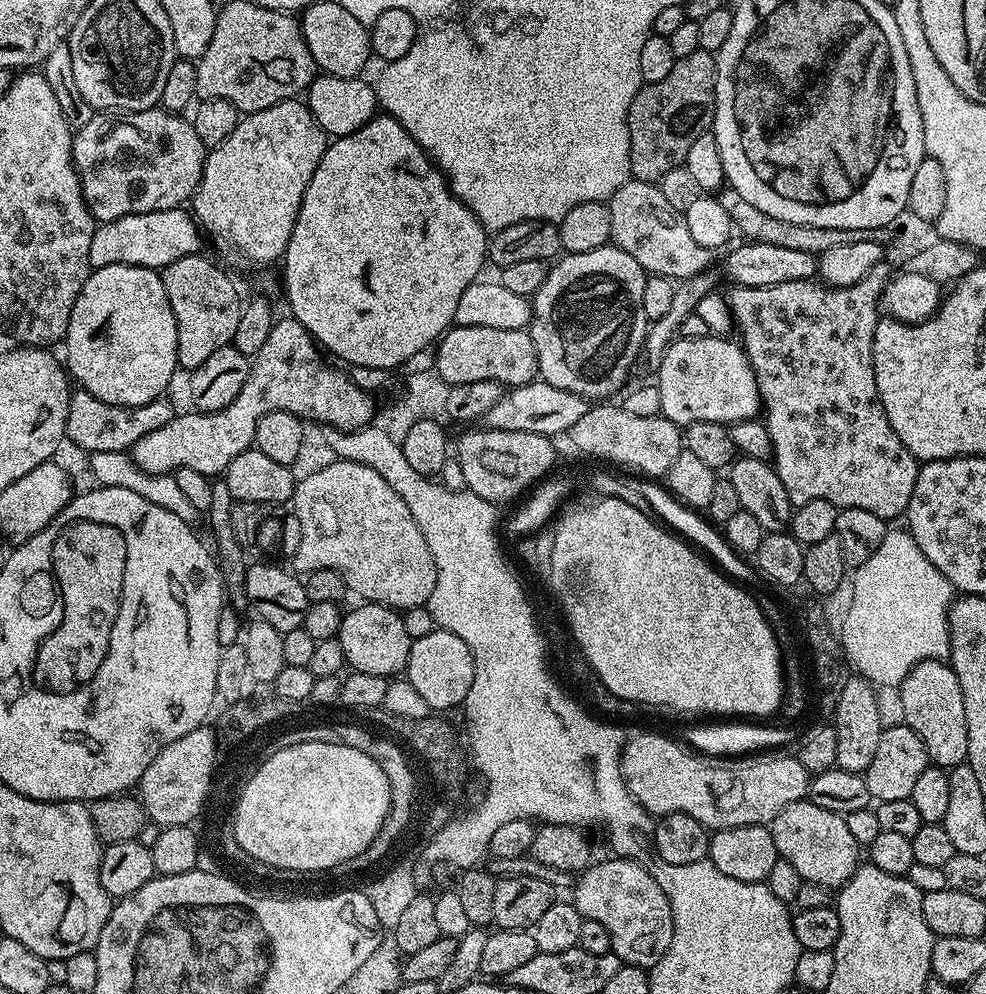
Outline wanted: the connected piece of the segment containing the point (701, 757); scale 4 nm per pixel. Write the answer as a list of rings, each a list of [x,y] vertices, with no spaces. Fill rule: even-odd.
[[[640,732],[625,743],[620,753],[620,769],[630,794],[653,817],[690,814],[690,818],[702,822],[709,830],[755,824],[768,826],[777,814],[790,806],[790,802],[798,802],[808,795],[810,774],[791,751],[769,750],[751,755],[708,756],[677,740],[671,740],[660,732]]]

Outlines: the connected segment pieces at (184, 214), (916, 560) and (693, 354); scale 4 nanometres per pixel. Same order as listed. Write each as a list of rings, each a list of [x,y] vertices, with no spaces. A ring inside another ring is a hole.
[[[179,207],[179,208],[171,208],[171,209],[170,209],[170,210],[158,210],[158,211],[157,211],[157,212],[143,212],[143,213],[142,213],[142,214],[126,214],[126,215],[125,215],[125,216],[123,216],[123,217],[122,217],[122,218],[114,218],[114,219],[113,219],[113,220],[106,220],[106,221],[103,221],[103,223],[101,223],[101,224],[100,224],[100,225],[99,225],[99,227],[97,227],[97,230],[96,230],[96,233],[95,233],[95,234],[94,234],[94,238],[90,238],[90,250],[91,250],[91,251],[92,251],[92,253],[93,253],[93,255],[91,255],[91,256],[90,256],[90,266],[91,266],[91,267],[92,267],[92,269],[93,269],[93,270],[95,270],[95,269],[98,269],[98,268],[101,268],[101,267],[102,267],[102,266],[110,266],[110,265],[111,265],[111,264],[112,264],[112,263],[113,263],[113,262],[114,262],[114,260],[115,260],[115,263],[117,263],[117,264],[129,264],[129,265],[130,265],[130,266],[142,266],[142,267],[143,267],[143,268],[154,268],[154,269],[157,269],[157,270],[162,270],[162,269],[163,269],[163,268],[165,268],[165,267],[166,267],[166,266],[170,266],[170,262],[174,262],[174,261],[175,261],[175,260],[177,260],[177,259],[178,259],[178,258],[186,258],[186,257],[187,257],[187,256],[195,256],[195,255],[197,255],[197,253],[199,253],[199,252],[200,252],[200,251],[201,251],[201,248],[200,248],[200,240],[201,240],[201,241],[202,241],[202,229],[201,229],[201,227],[200,227],[200,225],[199,225],[199,223],[198,223],[198,221],[197,221],[197,219],[196,219],[196,217],[195,217],[195,216],[193,216],[193,215],[192,215],[192,213],[191,213],[191,211],[188,211],[188,210],[185,210],[185,209],[184,209],[184,208],[183,208],[183,207]],[[99,252],[116,252],[116,256],[114,256],[114,260],[113,260],[113,257],[112,257],[112,256],[99,256]]]
[[[889,530],[882,538],[882,546],[878,546],[878,550],[874,550],[874,554],[870,554],[870,558],[866,558],[866,562],[862,562],[855,569],[856,577],[852,580],[852,601],[848,604],[848,613],[844,616],[844,629],[839,629],[838,639],[842,645],[842,656],[845,661],[848,660],[853,664],[855,671],[863,676],[869,684],[877,689],[882,687],[899,688],[900,683],[906,678],[906,674],[910,674],[910,670],[914,670],[914,666],[921,664],[923,660],[943,660],[947,661],[950,656],[950,630],[948,629],[948,609],[951,608],[954,599],[954,589],[952,583],[942,574],[942,570],[938,570],[938,566],[934,566],[934,562],[930,562],[930,558],[926,558],[926,554],[922,554],[922,550],[918,550],[918,542],[914,542],[912,533],[907,530]]]
[[[711,334],[693,340],[677,338],[665,350],[658,371],[662,414],[670,422],[681,426],[694,422],[731,426],[761,415],[762,401],[756,375],[748,355],[735,339]]]

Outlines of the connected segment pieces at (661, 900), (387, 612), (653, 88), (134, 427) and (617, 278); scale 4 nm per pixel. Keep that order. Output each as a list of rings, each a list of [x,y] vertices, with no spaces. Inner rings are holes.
[[[619,858],[611,859],[604,860],[601,864],[593,862],[575,877],[574,887],[570,892],[571,903],[576,905],[585,920],[599,922],[605,927],[606,934],[610,934],[612,951],[616,953],[621,962],[632,964],[635,968],[650,970],[662,958],[662,954],[666,954],[670,946],[672,937],[670,902],[666,894],[662,894],[662,886],[658,886],[658,882],[654,882],[652,875],[638,862]]]
[[[357,603],[357,608],[347,609],[342,618],[339,640],[346,650],[346,665],[351,671],[378,674],[396,678],[407,669],[413,640],[402,626],[402,615],[397,609],[384,604]]]
[[[710,52],[686,54],[686,58],[676,59],[674,70],[662,78],[662,82],[644,84],[638,90],[628,111],[628,133],[630,134],[630,166],[632,176],[649,182],[663,181],[667,172],[679,169],[686,158],[686,150],[694,143],[698,134],[709,131],[716,113],[716,57]]]
[[[73,391],[68,397],[64,427],[67,443],[70,442],[74,447],[81,448],[84,454],[102,450],[128,452],[138,442],[138,438],[144,438],[146,434],[154,434],[154,430],[162,430],[166,422],[176,417],[178,408],[175,408],[168,399],[167,395],[163,395],[137,408],[123,408],[102,402],[89,392]]]
[[[615,246],[589,250],[586,254],[561,255],[549,267],[546,282],[542,282],[536,295],[531,297],[530,331],[534,350],[538,350],[539,379],[550,386],[558,386],[558,390],[570,390],[570,394],[578,394],[589,402],[615,397],[612,395],[616,391],[619,393],[629,383],[628,375],[636,359],[641,359],[644,337],[648,334],[650,321],[642,310],[645,279],[644,268],[638,266],[626,250]]]

